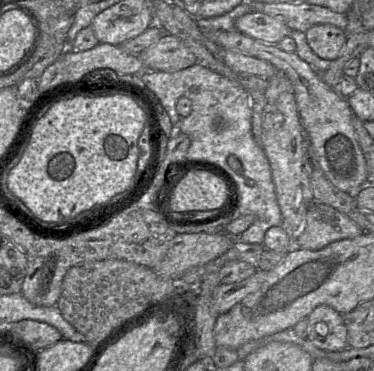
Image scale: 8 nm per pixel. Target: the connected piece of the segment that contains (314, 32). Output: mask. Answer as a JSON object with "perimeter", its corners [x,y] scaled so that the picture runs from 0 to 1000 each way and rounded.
{"perimeter":[[[853,62],[826,73],[816,97],[832,132],[858,156],[898,159],[920,124],[928,92],[890,65]]]}

